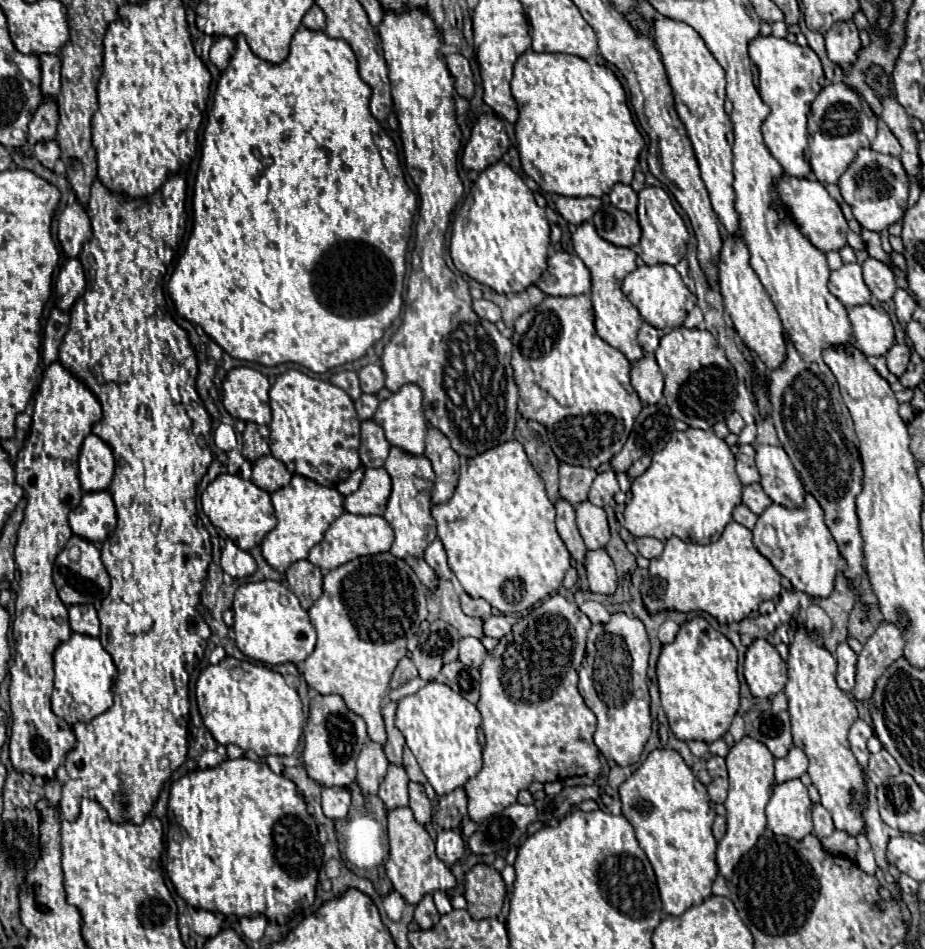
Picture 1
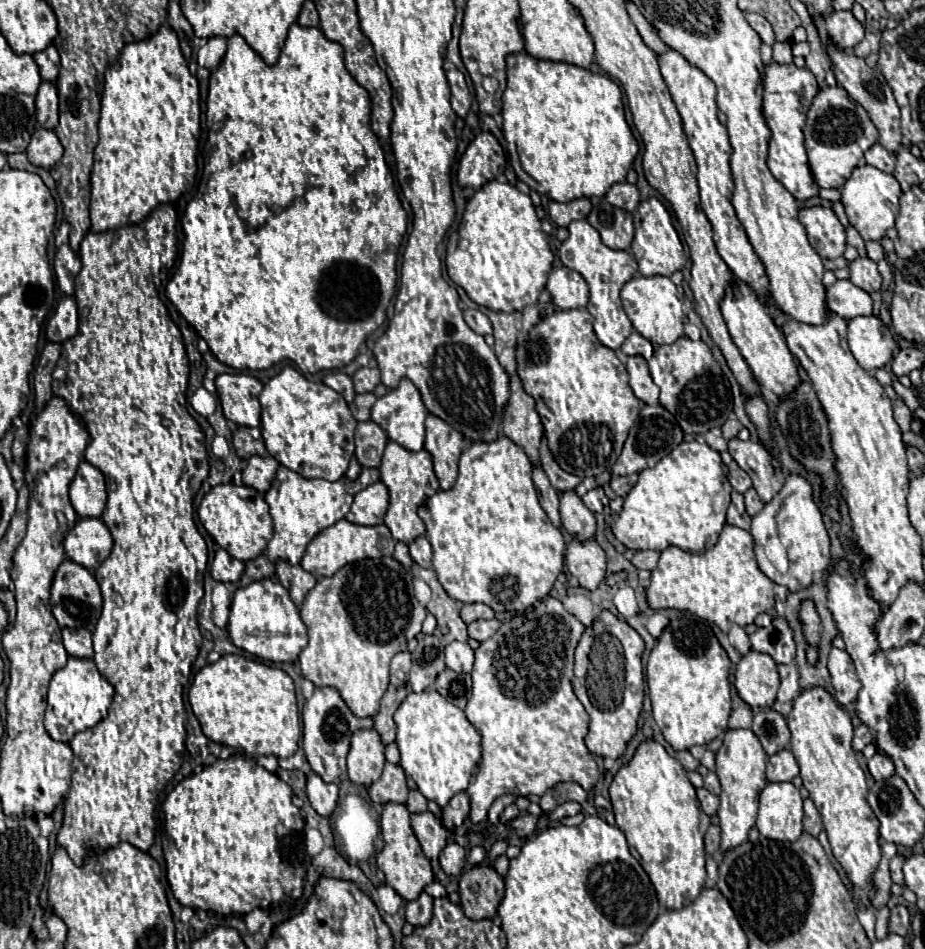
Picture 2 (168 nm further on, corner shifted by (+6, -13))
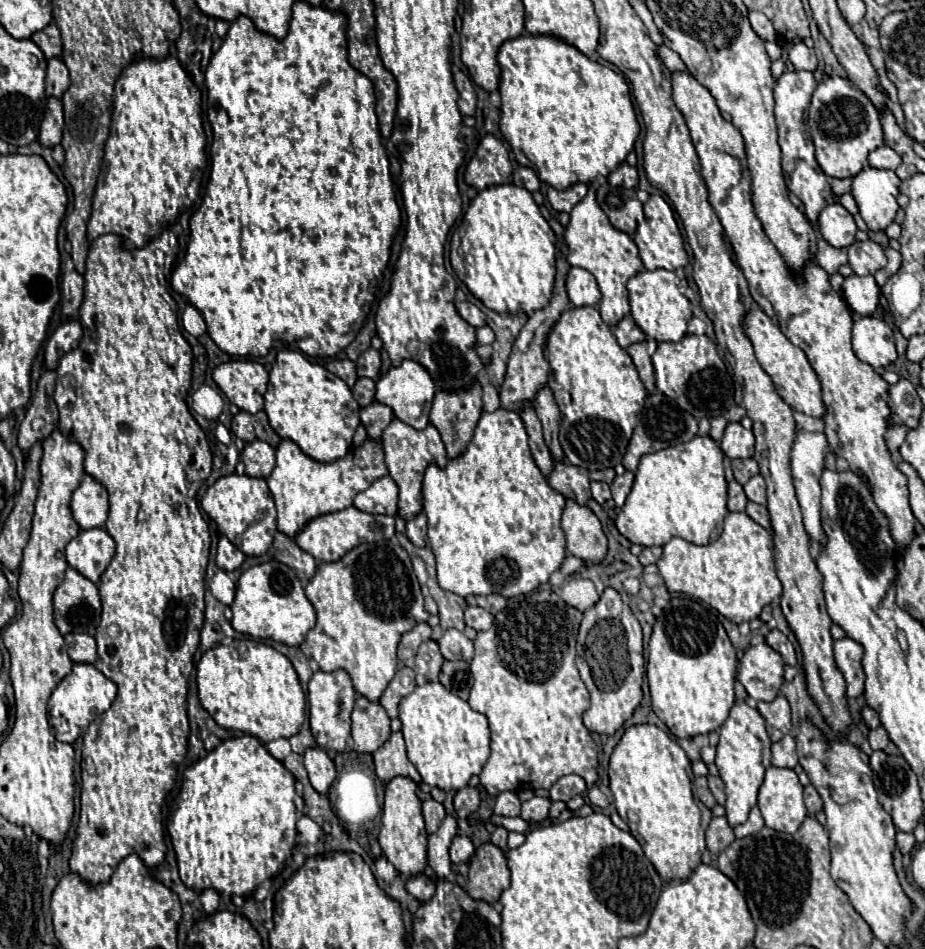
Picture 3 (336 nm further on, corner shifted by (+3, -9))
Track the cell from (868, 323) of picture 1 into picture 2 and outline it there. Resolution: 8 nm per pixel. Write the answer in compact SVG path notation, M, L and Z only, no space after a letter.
M854 317L848 321L848 345L854 359L872 373L892 359L892 349L884 337L884 325L878 317Z

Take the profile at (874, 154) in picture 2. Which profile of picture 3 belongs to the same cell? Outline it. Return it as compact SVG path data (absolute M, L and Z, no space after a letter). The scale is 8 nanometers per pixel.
M887 145L875 149L873 153L869 153L869 165L875 169L891 169L895 171L901 165L901 157Z

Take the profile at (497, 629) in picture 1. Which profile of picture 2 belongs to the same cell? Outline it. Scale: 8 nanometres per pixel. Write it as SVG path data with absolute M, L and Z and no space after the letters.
M488 619L488 621L474 621L468 625L468 635L476 641L488 641L500 627L498 619Z

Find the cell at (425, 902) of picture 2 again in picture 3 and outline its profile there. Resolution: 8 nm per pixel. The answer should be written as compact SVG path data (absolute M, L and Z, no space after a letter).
M417 873L407 879L405 889L419 901L429 901L429 897L433 897L435 893L435 879L427 877L425 873Z

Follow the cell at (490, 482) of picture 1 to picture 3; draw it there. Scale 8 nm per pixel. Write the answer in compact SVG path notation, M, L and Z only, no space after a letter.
M503 407L495 409L493 413L483 413L477 427L475 427L475 433L473 433L471 441L467 443L465 453L451 459L445 467L439 467L439 465L431 463L427 467L425 479L423 479L423 511L427 515L427 537L429 537L429 545L435 553L435 559L437 559L437 579L439 579L441 589L457 593L461 597L491 595L491 593L499 593L503 597L517 597L517 595L527 595L527 593L535 591L539 585L545 585L549 575L553 571L557 571L561 567L561 561L565 559L565 533L561 529L563 507L565 507L565 497L549 485L549 481L543 477L541 469L537 467L537 463L531 455L521 415L515 413L515 411L507 411Z

